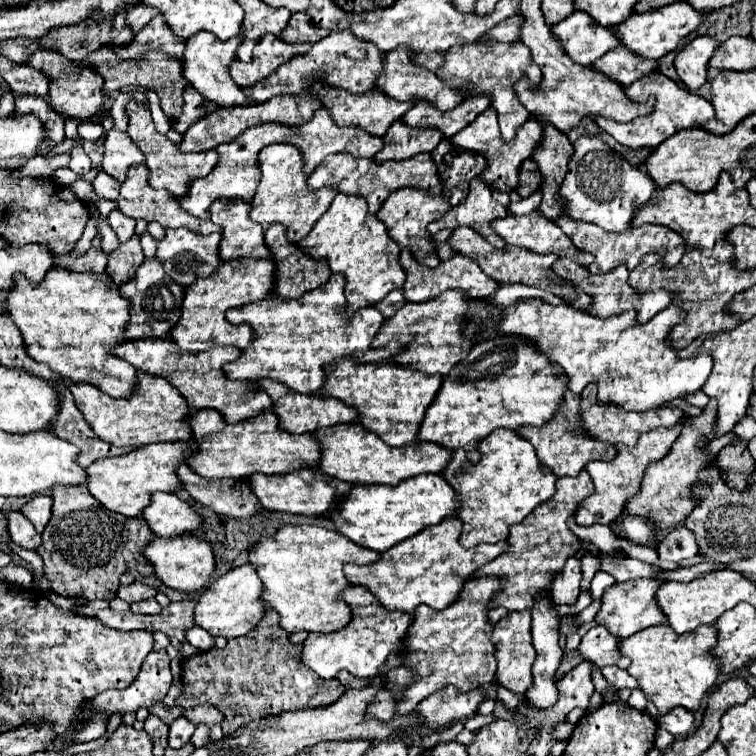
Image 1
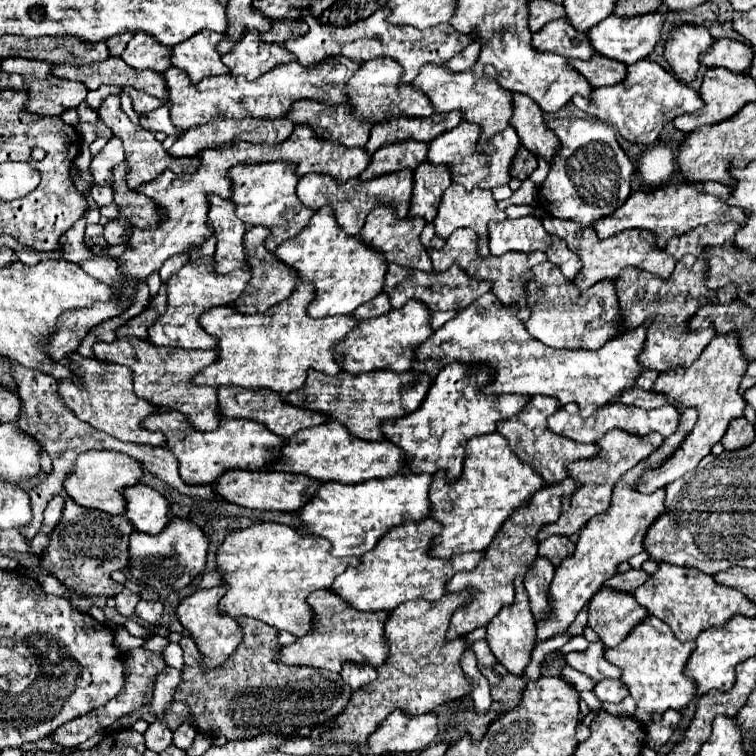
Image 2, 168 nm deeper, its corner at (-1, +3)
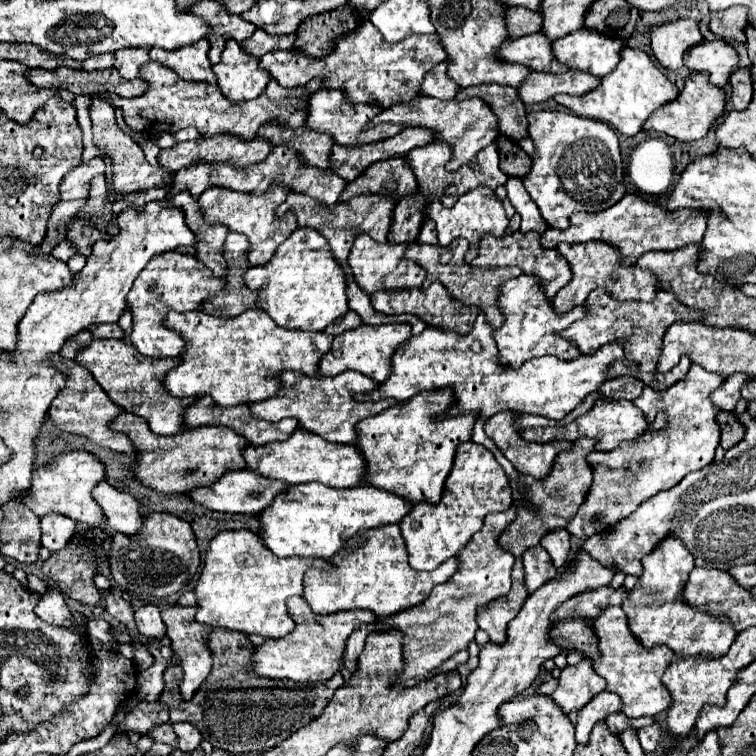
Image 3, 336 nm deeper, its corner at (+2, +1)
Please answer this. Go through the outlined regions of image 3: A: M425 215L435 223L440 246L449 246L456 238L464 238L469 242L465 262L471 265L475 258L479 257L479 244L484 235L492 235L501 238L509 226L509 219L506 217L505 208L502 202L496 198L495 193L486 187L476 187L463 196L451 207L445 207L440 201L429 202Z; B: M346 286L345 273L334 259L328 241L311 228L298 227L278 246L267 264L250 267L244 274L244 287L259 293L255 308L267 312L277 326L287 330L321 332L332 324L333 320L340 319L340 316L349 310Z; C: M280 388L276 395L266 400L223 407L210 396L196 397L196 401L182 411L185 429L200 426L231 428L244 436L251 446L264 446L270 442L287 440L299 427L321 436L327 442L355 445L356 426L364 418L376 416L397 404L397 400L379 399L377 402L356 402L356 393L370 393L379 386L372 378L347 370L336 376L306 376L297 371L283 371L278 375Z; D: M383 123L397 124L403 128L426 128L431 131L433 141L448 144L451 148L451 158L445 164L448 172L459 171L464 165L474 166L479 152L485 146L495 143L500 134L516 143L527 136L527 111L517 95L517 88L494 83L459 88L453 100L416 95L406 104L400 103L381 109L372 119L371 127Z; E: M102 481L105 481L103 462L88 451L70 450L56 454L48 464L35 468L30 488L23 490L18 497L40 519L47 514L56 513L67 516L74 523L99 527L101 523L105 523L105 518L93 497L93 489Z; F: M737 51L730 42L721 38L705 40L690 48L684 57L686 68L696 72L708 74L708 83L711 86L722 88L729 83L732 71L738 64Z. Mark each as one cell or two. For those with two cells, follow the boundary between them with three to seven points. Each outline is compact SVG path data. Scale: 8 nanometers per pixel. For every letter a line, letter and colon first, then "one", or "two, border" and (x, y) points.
A: one
B: one
C: two, border (249, 405), (249, 411), (255, 417), (268, 421), (293, 417), (299, 426)
D: two, border (454, 99), (461, 100), (478, 97), (495, 115), (497, 130), (500, 133)
E: one
F: one

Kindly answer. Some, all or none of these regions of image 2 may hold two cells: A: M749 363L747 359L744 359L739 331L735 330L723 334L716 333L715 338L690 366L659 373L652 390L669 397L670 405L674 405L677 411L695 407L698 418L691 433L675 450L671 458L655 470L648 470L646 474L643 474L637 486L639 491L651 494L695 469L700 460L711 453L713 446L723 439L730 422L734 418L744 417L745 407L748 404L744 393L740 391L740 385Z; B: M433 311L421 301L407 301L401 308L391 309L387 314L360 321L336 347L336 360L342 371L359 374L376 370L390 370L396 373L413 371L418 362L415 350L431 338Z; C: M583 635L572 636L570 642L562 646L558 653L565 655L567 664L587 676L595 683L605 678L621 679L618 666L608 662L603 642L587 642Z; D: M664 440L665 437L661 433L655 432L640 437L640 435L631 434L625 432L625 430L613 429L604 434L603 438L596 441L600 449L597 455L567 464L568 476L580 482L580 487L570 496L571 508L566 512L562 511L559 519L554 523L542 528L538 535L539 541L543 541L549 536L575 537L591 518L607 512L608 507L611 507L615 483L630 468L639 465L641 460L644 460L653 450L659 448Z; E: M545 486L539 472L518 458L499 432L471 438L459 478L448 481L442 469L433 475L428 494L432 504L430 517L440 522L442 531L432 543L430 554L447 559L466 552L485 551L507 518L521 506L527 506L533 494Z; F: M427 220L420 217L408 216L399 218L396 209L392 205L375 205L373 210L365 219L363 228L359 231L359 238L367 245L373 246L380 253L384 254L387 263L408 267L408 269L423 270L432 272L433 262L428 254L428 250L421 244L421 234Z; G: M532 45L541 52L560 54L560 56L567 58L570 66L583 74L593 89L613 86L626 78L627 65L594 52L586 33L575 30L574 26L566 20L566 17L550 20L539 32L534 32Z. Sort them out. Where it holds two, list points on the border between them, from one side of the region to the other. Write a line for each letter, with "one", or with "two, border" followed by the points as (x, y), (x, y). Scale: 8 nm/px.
A: one
B: one
C: two, border (589, 643), (583, 650), (572, 650), (565, 655)
D: one
E: one
F: one
G: two, border (595, 52), (589, 59), (568, 59)

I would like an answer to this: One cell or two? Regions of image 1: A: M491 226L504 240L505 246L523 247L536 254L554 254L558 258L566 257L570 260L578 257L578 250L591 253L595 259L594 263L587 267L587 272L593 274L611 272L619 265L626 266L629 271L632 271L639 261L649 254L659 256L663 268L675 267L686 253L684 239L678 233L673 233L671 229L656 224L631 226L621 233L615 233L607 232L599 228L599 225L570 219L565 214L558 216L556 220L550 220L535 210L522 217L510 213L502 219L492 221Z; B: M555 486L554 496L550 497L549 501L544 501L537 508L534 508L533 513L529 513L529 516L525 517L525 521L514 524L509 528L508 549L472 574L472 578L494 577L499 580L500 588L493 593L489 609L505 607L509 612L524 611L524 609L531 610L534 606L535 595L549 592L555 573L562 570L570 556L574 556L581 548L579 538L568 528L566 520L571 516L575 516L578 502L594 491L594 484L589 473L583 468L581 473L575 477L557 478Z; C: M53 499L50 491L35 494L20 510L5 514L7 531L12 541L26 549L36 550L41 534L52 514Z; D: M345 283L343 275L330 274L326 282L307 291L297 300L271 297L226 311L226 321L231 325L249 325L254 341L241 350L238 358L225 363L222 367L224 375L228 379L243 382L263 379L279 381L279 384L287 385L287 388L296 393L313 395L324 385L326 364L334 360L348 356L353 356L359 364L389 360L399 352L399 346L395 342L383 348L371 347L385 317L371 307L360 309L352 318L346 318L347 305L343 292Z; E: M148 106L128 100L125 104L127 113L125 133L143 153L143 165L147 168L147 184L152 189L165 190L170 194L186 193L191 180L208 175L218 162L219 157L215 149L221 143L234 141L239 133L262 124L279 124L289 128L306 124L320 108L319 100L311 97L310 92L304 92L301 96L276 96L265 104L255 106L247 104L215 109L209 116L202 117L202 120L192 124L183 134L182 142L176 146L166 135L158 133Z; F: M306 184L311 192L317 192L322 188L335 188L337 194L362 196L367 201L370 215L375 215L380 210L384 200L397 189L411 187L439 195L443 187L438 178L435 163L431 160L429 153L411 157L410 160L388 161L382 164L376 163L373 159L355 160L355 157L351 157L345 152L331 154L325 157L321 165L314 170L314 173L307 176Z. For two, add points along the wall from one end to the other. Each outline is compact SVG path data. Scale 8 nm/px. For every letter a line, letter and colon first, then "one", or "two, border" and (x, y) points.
A: two, border (555, 220), (557, 226), (578, 249)
B: one
C: two, border (19, 511), (30, 522), (40, 534)
D: one
E: two, border (179, 145), (179, 148), (184, 152), (214, 150)
F: one

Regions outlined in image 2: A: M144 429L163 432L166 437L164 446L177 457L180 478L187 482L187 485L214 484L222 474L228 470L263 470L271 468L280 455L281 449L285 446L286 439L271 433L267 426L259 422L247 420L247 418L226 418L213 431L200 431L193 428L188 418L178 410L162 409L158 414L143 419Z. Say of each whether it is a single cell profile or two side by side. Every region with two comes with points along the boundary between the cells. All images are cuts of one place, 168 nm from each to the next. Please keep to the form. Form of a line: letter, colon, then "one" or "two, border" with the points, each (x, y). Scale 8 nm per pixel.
A: one

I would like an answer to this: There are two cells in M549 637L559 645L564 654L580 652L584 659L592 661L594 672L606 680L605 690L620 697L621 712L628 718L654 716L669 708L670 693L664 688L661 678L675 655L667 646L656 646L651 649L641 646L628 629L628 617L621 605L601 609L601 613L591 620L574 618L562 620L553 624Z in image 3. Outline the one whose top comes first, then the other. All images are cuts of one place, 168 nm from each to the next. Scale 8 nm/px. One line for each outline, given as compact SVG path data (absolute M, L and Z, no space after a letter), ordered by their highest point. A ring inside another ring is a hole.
M612 605L601 609L596 618L590 621L591 628L598 640L599 660L592 661L594 672L606 680L605 690L613 692L622 701L621 712L628 718L654 716L669 708L670 693L664 688L661 678L675 657L667 646L646 649L638 643L628 629L628 617L621 605Z
M567 618L551 627L550 640L559 645L564 654L580 652L584 659L599 660L598 640L591 628L591 620Z

